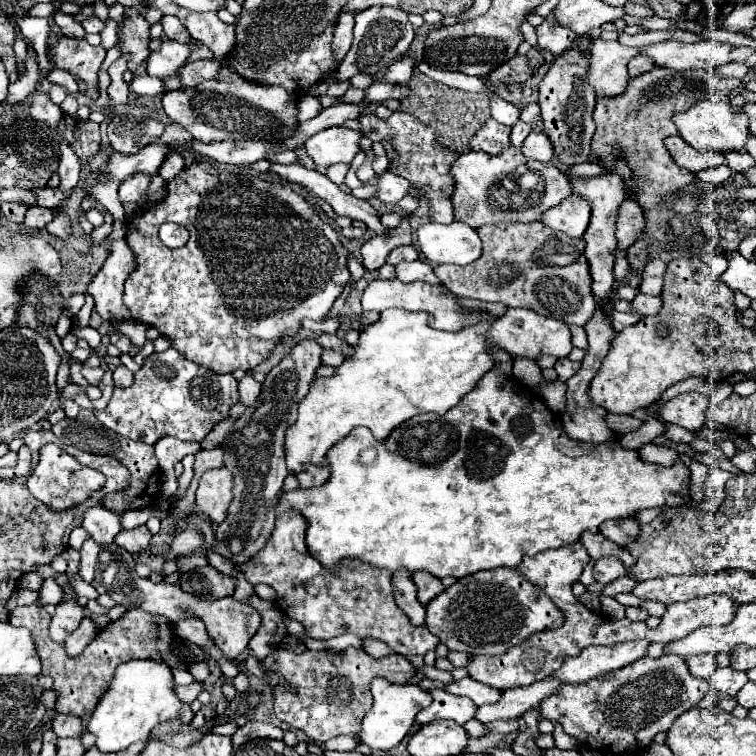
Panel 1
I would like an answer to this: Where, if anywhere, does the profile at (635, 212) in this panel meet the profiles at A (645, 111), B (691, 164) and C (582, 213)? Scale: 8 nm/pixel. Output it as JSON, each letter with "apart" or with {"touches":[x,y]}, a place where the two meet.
{"A":{"touches":[636,203]},"B":"apart","C":"apart"}

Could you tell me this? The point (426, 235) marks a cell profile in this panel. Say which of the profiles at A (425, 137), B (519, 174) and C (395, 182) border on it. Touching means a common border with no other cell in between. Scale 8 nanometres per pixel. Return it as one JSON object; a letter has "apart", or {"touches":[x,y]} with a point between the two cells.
{"A":{"touches":[440,223]},"B":{"touches":[465,223]},"C":"apart"}

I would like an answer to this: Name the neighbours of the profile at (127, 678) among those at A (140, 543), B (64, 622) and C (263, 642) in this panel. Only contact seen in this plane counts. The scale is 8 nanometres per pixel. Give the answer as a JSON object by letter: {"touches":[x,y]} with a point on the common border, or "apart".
{"A":"apart","B":"apart","C":"apart"}

